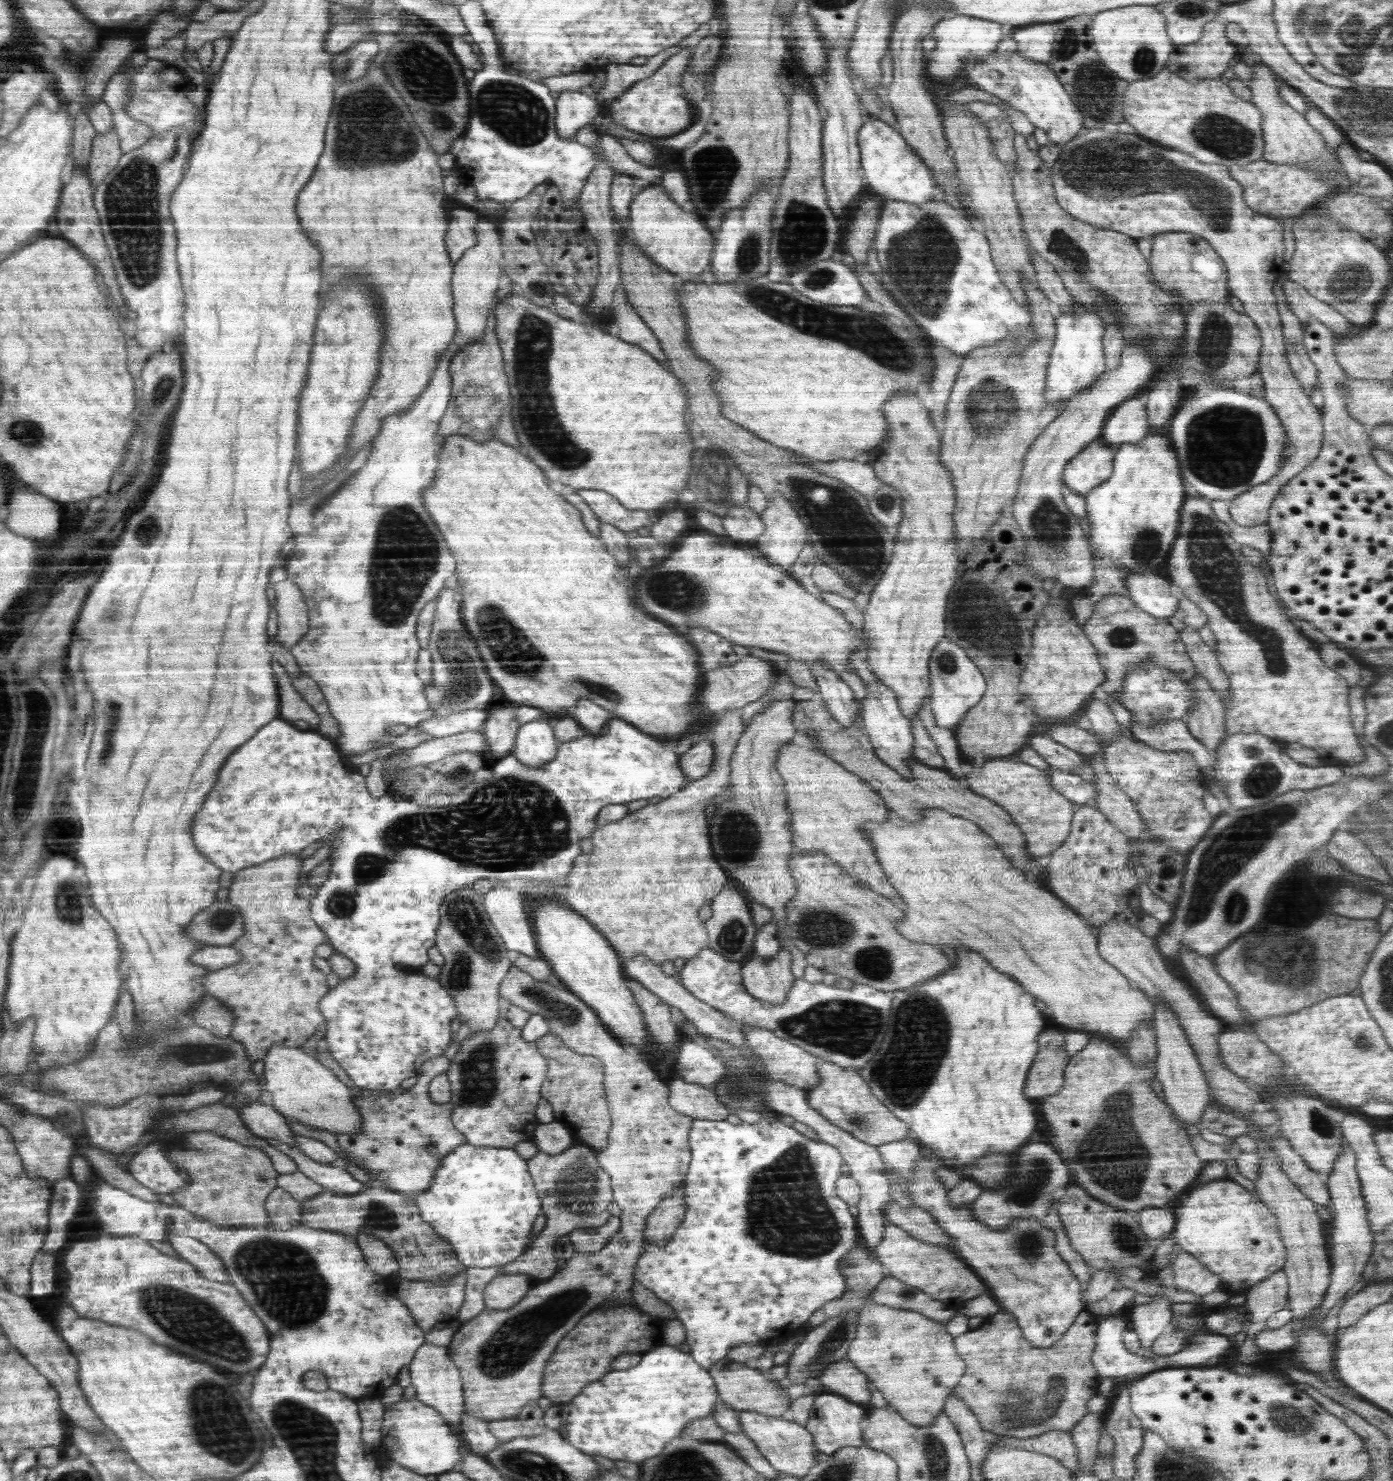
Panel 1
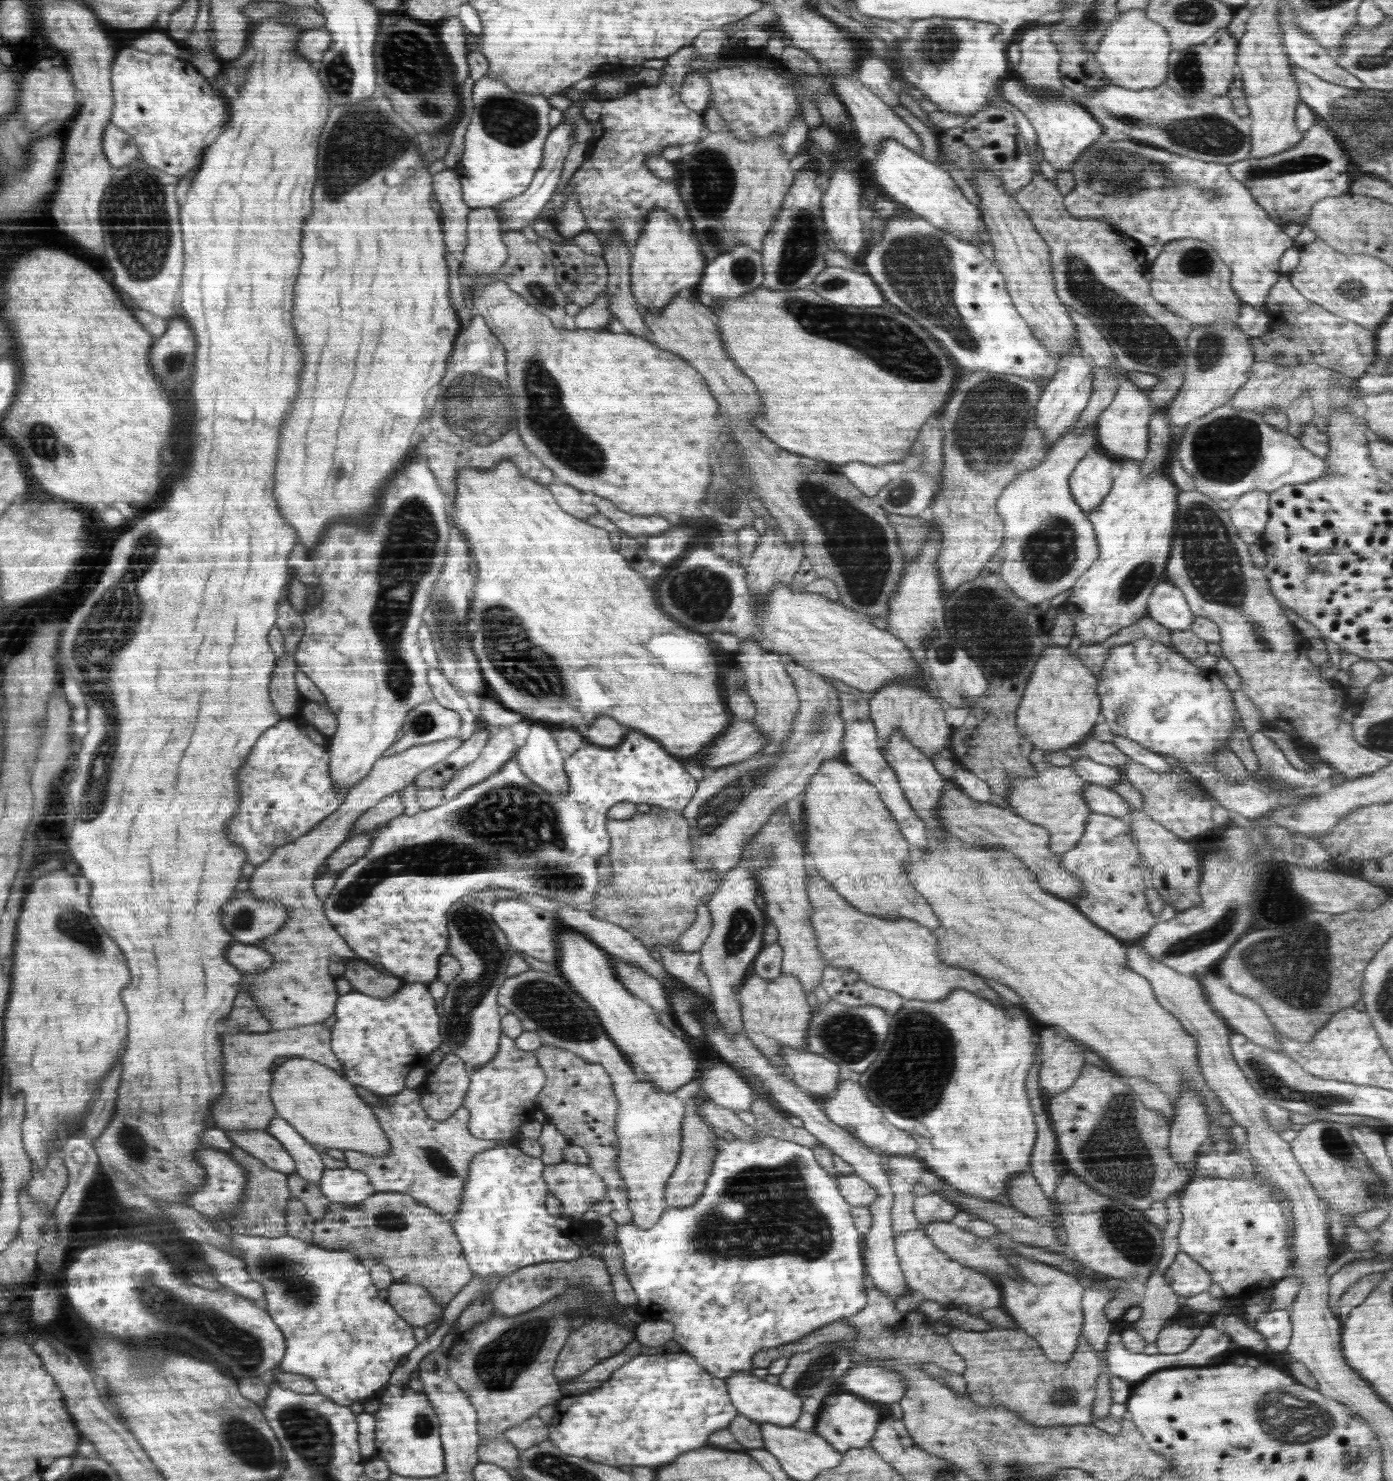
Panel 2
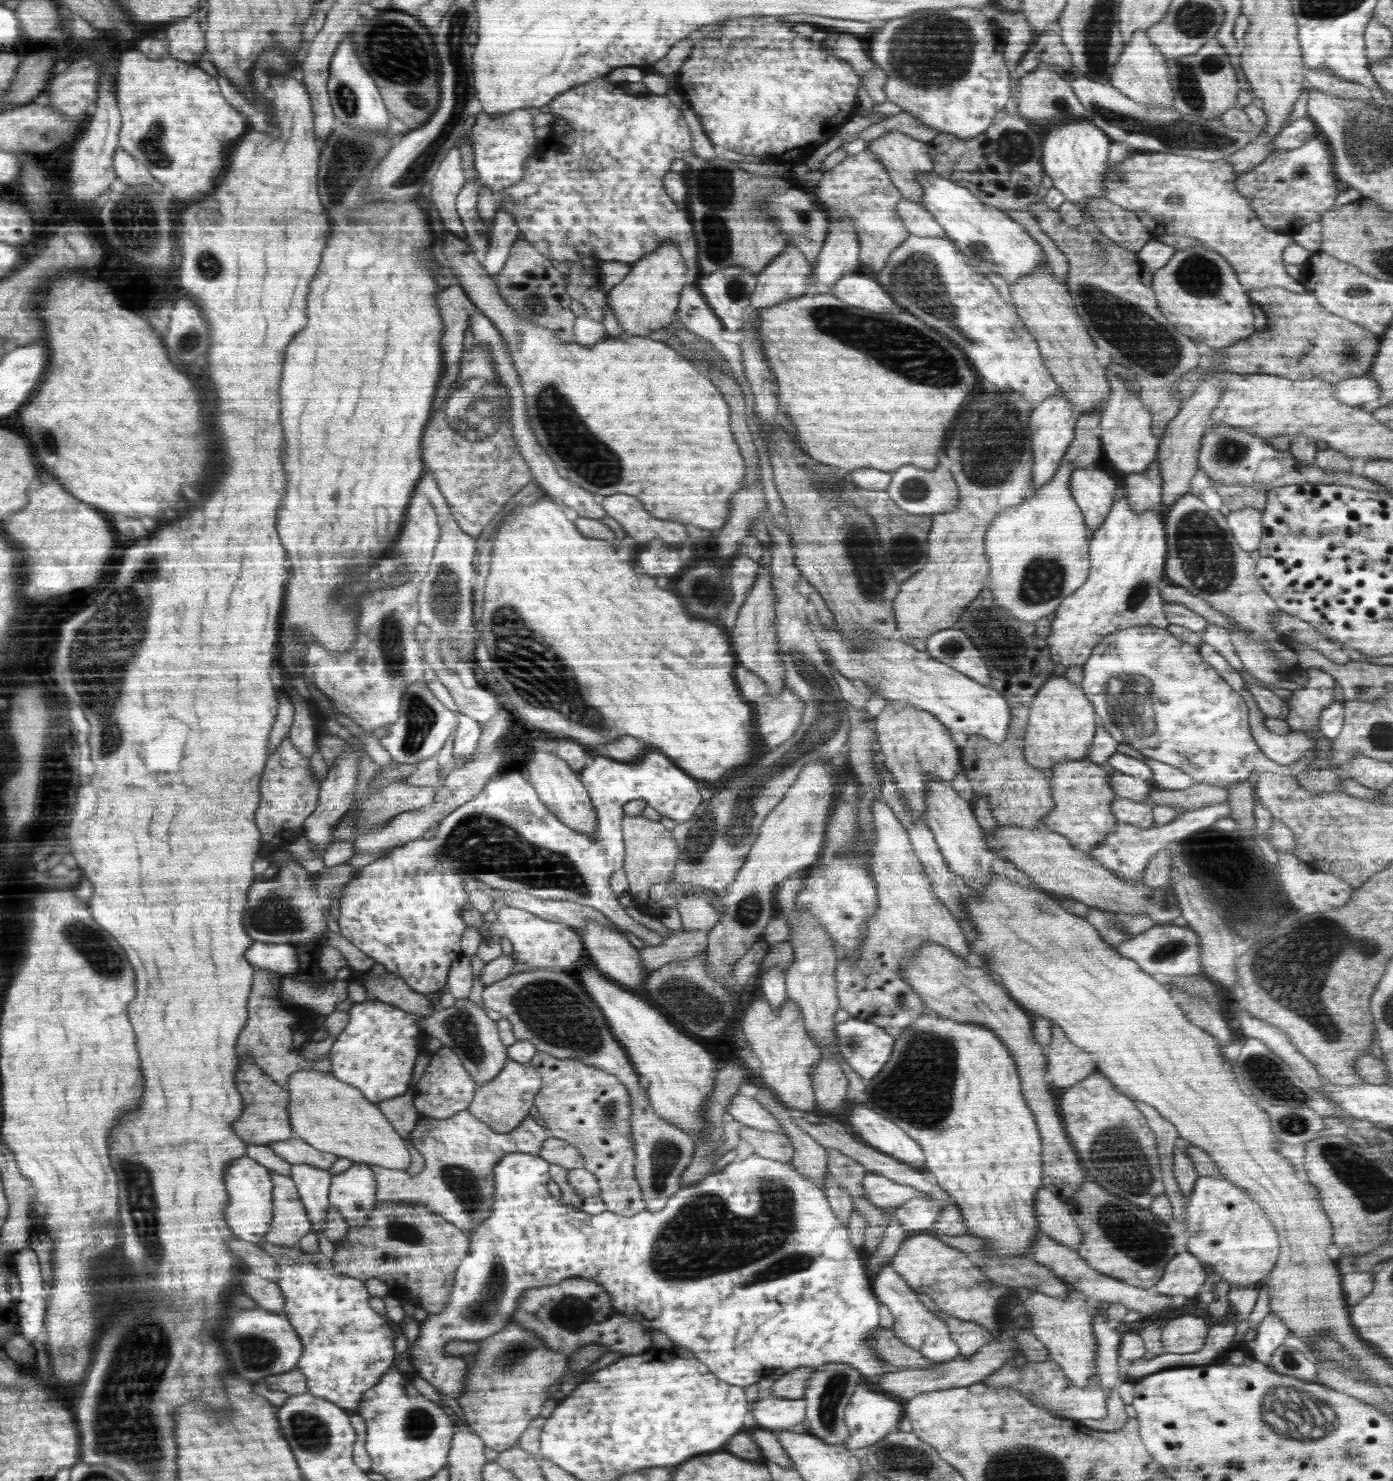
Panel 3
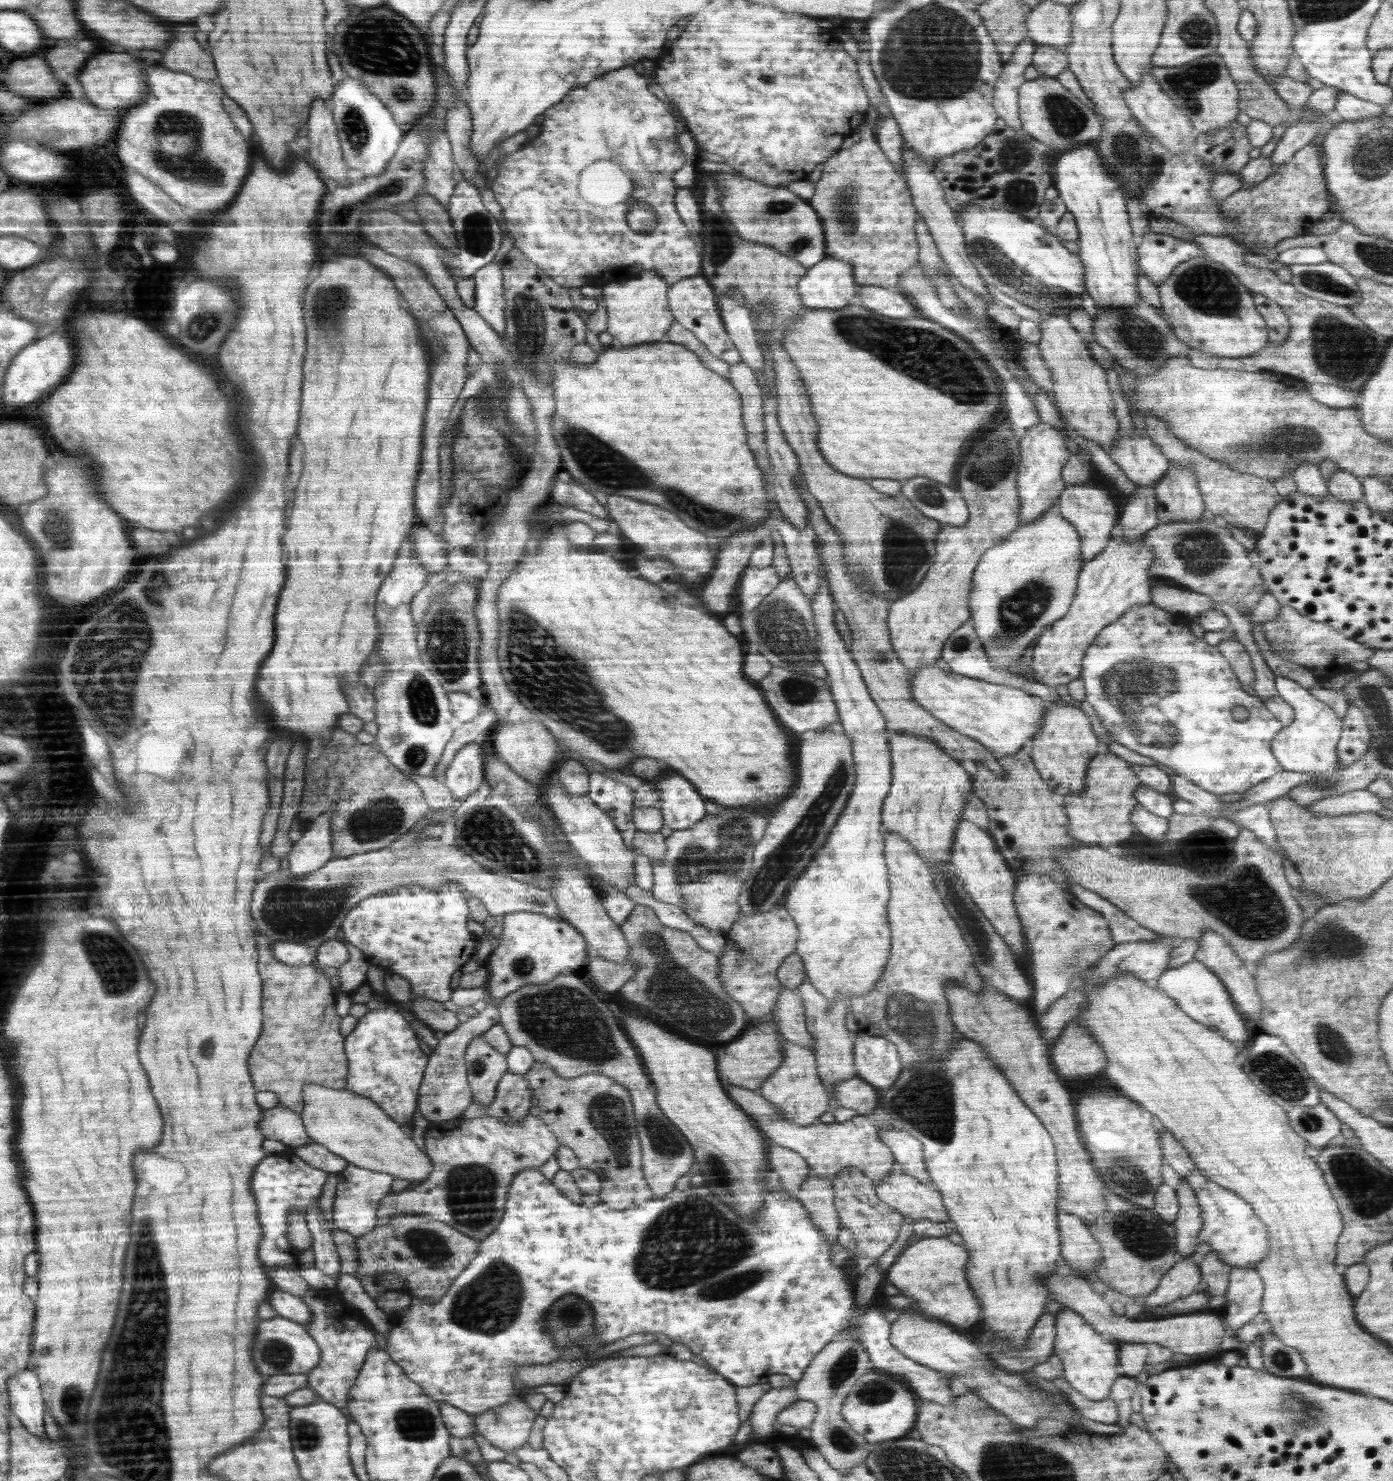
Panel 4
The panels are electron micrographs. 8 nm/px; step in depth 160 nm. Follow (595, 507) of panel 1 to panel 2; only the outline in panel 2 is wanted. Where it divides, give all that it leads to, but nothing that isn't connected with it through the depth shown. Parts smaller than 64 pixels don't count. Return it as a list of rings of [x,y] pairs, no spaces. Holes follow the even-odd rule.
[[[595,495],[593,504],[596,506],[599,514],[608,518],[629,537],[666,534],[668,530],[673,528],[670,522],[667,522],[661,516],[633,516],[627,514],[625,511],[620,510],[616,504],[610,502],[610,499],[602,498],[602,496]]]

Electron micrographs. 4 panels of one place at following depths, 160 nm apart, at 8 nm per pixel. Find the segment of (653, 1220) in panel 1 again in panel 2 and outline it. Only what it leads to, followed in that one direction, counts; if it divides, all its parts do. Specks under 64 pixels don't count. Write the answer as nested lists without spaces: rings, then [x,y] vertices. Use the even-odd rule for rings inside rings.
[[[690,1090],[690,1098],[686,1100],[686,1106],[690,1106],[690,1112],[686,1112],[684,1121],[684,1141],[680,1163],[674,1169],[673,1176],[669,1178],[665,1188],[665,1201],[667,1208],[682,1208],[696,1202],[705,1190],[705,1182],[712,1172],[713,1160],[717,1157],[717,1146],[715,1140],[718,1136],[718,1129],[710,1126],[708,1122],[701,1119],[701,1114],[697,1113],[697,1108],[704,1101],[709,1100],[709,1096],[703,1090]]]

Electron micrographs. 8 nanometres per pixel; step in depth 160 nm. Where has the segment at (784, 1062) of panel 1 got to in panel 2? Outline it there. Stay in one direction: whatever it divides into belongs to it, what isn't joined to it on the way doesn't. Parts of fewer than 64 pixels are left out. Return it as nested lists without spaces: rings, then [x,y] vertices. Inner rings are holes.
[[[785,1046],[781,1048],[781,1057],[790,1067],[791,1080],[818,1100],[836,1092],[837,1084],[844,1076],[836,1062],[821,1054]]]

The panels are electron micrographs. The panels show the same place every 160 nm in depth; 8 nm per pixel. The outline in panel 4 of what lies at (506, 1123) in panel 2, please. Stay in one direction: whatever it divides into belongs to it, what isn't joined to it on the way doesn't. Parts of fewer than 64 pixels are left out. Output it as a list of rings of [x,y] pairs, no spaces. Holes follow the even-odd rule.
[[[508,1072],[501,1079],[491,1105],[484,1106],[472,1103],[462,1116],[470,1120],[493,1116],[501,1118],[509,1124],[514,1124],[529,1114],[528,1110],[533,1103],[533,1092],[529,1080],[524,1078],[522,1074]]]

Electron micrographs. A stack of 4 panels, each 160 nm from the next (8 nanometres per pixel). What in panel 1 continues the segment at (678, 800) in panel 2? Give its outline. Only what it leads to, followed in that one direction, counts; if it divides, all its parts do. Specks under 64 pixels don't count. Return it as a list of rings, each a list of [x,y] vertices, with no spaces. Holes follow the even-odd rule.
[[[614,718],[607,722],[602,734],[594,736],[594,734],[587,733],[578,740],[560,743],[557,756],[541,767],[526,766],[526,763],[522,763],[521,759],[517,759],[513,754],[505,756],[494,762],[492,778],[474,780],[470,786],[453,795],[450,804],[432,808],[426,804],[418,805],[406,798],[398,800],[398,798],[386,794],[372,798],[366,790],[364,776],[358,774],[356,768],[352,770],[350,766],[346,766],[342,756],[334,748],[334,744],[316,732],[296,730],[285,719],[274,719],[268,725],[258,729],[257,732],[258,734],[254,734],[253,738],[250,738],[250,742],[246,742],[246,746],[242,746],[242,750],[234,750],[234,758],[230,758],[230,762],[226,762],[226,766],[222,768],[222,774],[218,774],[218,786],[214,788],[214,794],[210,794],[210,798],[206,798],[206,802],[202,804],[202,810],[198,812],[198,816],[194,816],[194,822],[192,822],[194,842],[198,842],[196,847],[198,850],[202,850],[203,856],[210,858],[210,862],[214,862],[216,866],[222,866],[222,872],[232,873],[273,861],[286,854],[299,854],[314,842],[323,842],[323,846],[331,846],[331,853],[327,856],[327,860],[331,862],[329,875],[316,890],[316,896],[311,900],[313,902],[312,917],[313,921],[328,936],[328,943],[332,945],[334,952],[346,956],[356,965],[356,974],[346,980],[342,979],[321,1000],[320,1008],[325,1017],[324,1042],[326,1048],[331,1052],[332,1058],[338,1062],[351,1082],[366,1092],[373,1090],[388,1092],[397,1089],[403,1080],[417,1076],[426,1061],[442,1056],[444,1050],[448,1048],[448,1044],[451,1043],[452,1020],[459,1018],[456,1006],[454,1006],[454,999],[450,998],[448,990],[442,986],[439,979],[428,978],[418,972],[424,964],[428,963],[429,951],[437,946],[437,940],[434,938],[437,938],[437,930],[440,928],[441,916],[438,912],[440,912],[440,902],[444,900],[444,896],[448,896],[453,893],[452,890],[460,890],[464,886],[472,887],[476,880],[482,879],[488,879],[491,882],[514,880],[514,884],[528,884],[529,880],[534,880],[534,882],[548,881],[556,884],[558,894],[561,894],[567,887],[569,874],[573,872],[574,861],[583,854],[579,842],[582,839],[591,838],[591,834],[597,828],[597,817],[600,816],[600,812],[605,806],[627,804],[632,800],[648,799],[655,796],[665,799],[673,796],[680,789],[684,789],[690,782],[681,771],[678,756],[674,752],[670,752],[662,744],[654,742],[654,738],[650,734],[642,732],[641,728],[622,719]]]

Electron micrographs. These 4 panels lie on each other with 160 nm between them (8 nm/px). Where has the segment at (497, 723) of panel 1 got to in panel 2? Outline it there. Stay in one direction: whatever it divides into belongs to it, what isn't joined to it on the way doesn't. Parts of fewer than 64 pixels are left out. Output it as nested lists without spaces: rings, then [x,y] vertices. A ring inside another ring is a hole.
[[[504,728],[492,735],[484,745],[478,758],[459,770],[443,791],[443,802],[456,798],[469,786],[474,786],[500,770],[506,762],[515,758],[517,746],[514,743],[514,734]]]

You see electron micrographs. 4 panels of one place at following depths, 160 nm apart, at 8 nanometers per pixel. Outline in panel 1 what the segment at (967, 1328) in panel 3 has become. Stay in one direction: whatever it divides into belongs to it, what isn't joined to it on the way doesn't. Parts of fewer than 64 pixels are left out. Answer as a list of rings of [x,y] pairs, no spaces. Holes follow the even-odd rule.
[[[1088,1310],[1080,1311],[1058,1344],[1042,1348],[1035,1347],[1024,1337],[1016,1316],[1010,1311],[996,1313],[981,1327],[956,1337],[957,1353],[966,1365],[965,1372],[959,1384],[953,1389],[952,1395],[966,1402],[968,1411],[976,1416],[982,1431],[991,1436],[991,1441],[996,1437],[1030,1439],[1051,1431],[1069,1432],[1088,1413],[1086,1402],[1100,1392],[1102,1377],[1091,1361],[1099,1319],[1099,1316],[1091,1314]]]

